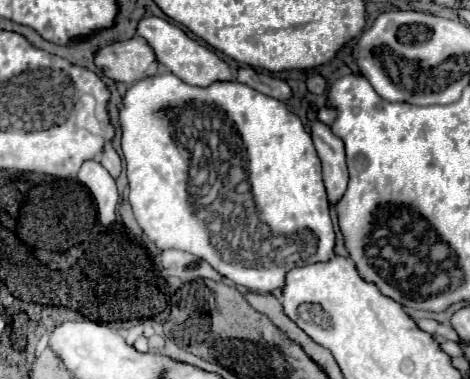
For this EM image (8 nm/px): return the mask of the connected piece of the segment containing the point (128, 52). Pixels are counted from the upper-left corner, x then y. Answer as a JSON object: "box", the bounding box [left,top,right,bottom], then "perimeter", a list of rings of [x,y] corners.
{"box":[94,37,160,85],"perimeter":[[[142,37],[104,47],[102,51],[98,51],[94,63],[104,71],[106,77],[126,85],[156,75],[160,65],[152,47]]]}

